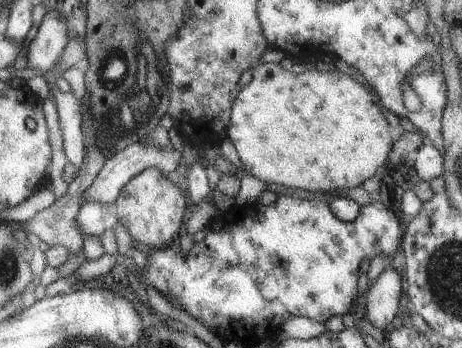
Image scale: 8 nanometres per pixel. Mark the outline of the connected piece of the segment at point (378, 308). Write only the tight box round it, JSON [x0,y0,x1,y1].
[362,264,402,327]

